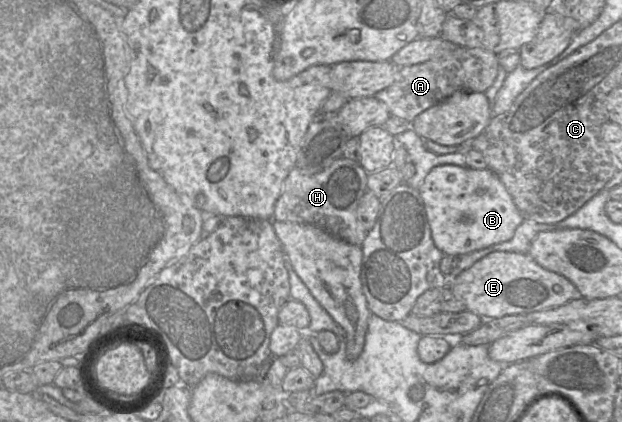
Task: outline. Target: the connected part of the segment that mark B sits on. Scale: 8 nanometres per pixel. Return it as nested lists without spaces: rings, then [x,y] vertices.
[[[456,165],[435,166],[425,177],[423,184],[419,188],[419,192],[424,203],[425,213],[430,226],[432,240],[435,246],[440,251],[442,251],[444,255],[447,254],[447,255],[461,256],[473,251],[487,248],[489,246],[498,243],[506,242],[513,237],[515,230],[524,220],[522,214],[516,207],[512,197],[506,190],[504,184],[500,181],[500,179],[496,176],[496,174],[492,172],[489,168],[478,170],[478,169],[469,168],[467,166],[466,167],[460,167]]]

